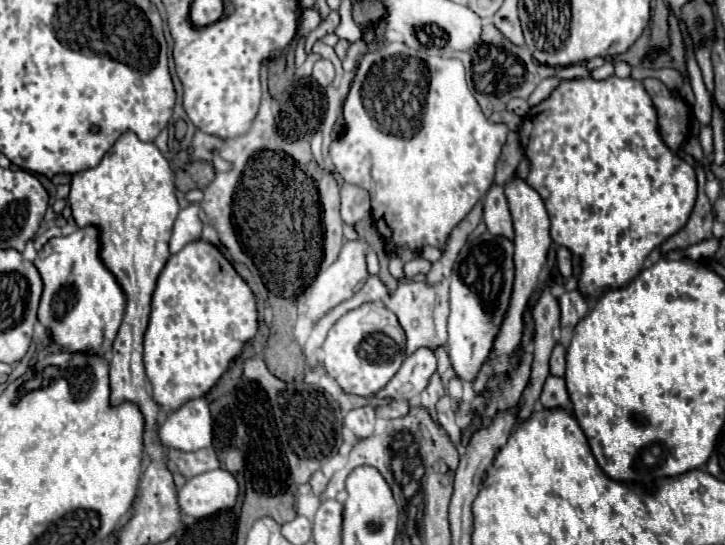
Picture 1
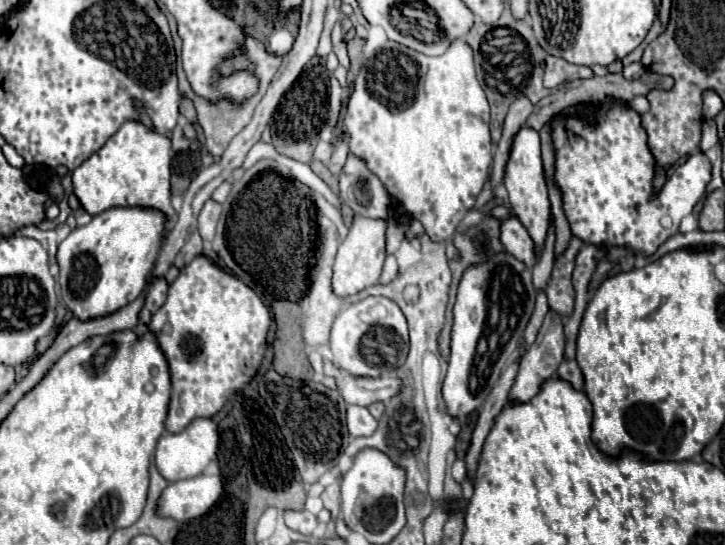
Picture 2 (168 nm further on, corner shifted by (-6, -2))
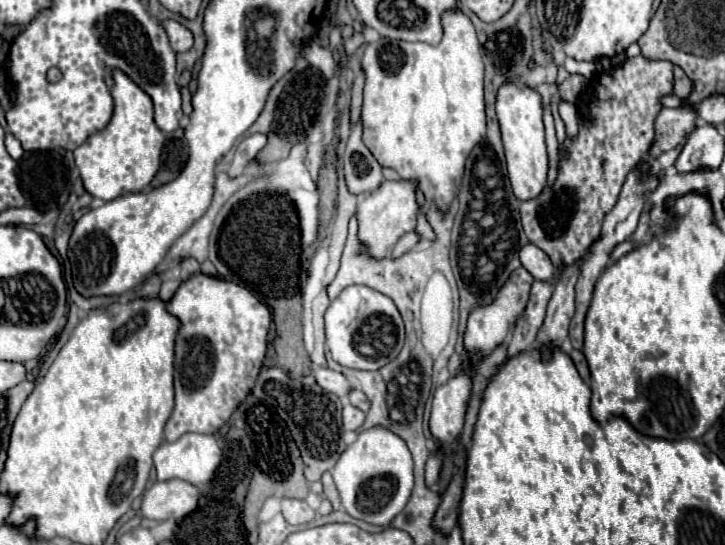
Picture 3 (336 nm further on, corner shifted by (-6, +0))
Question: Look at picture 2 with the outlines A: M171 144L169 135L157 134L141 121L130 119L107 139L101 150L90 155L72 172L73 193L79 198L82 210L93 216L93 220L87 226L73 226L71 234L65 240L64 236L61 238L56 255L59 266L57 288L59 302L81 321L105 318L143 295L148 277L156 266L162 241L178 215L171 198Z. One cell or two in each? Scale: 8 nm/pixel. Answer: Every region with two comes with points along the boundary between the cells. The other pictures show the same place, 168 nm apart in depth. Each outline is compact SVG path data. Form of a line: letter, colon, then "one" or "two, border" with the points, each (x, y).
A: two, border (93, 216), (110, 207), (154, 208), (164, 218), (165, 229), (161, 237), (163, 239)

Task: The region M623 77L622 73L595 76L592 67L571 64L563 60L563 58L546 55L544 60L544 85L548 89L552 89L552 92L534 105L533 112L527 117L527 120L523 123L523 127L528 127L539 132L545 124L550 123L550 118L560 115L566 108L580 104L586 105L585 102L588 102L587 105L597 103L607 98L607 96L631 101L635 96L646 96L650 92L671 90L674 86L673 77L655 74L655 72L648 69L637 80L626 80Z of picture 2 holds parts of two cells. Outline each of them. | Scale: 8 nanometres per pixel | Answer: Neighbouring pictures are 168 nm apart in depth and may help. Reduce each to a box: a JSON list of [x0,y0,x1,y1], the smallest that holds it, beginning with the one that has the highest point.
[[544,55,592,89],[523,69,674,132]]

